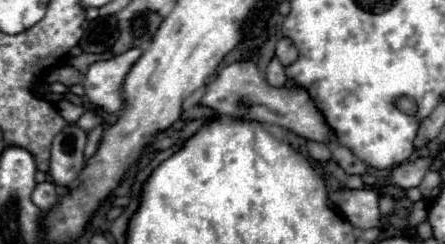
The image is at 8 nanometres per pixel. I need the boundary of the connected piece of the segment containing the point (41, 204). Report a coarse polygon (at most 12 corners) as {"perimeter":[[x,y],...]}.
{"perimeter":[[42,182],[32,192],[32,202],[48,212],[56,202],[56,186]]}

